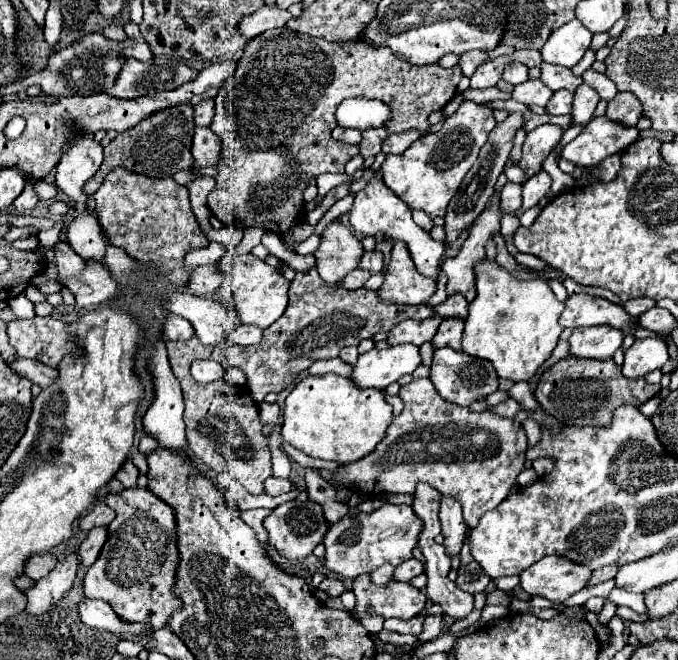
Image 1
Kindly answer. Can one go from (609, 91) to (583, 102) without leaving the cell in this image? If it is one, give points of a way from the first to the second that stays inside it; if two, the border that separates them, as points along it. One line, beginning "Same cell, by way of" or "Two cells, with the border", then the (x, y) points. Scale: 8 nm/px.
Two cells, with the border (583, 82), (593, 86), (593, 88), (596, 88), (597, 92), (600, 94), (601, 100)

